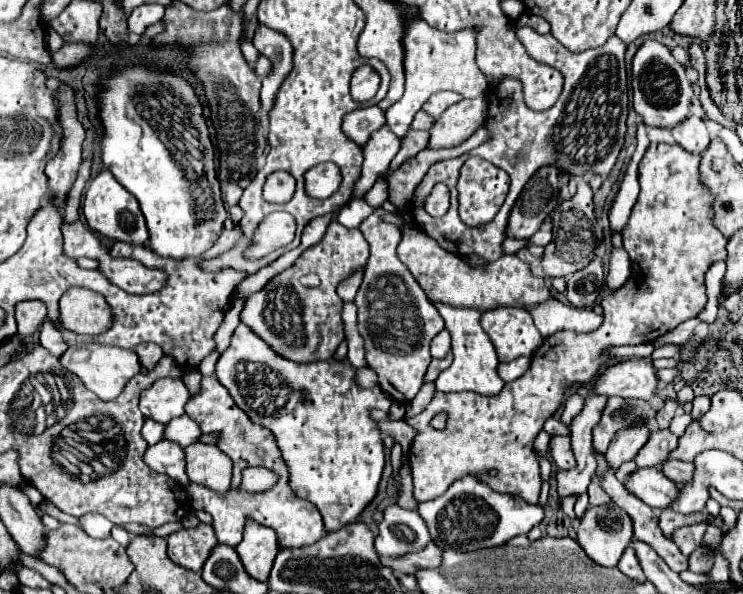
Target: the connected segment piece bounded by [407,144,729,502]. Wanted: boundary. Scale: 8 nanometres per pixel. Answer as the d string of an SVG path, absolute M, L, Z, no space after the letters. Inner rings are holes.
M651 144L639 164L639 184L641 194L633 206L633 212L629 216L627 226L623 228L623 246L627 254L631 256L633 274L623 288L603 296L603 324L595 332L557 332L541 344L541 348L533 354L531 368L515 380L515 384L505 384L503 390L495 396L481 396L475 392L435 392L433 400L427 404L427 408L407 420L413 428L417 428L417 436L409 450L409 464L415 484L415 498L419 502L433 500L441 496L457 478L463 478L465 474L477 474L483 478L491 488L497 492L511 492L517 496L523 496L527 502L537 502L541 492L541 468L539 460L533 452L533 440L541 432L547 418L551 418L561 402L565 392L573 384L587 384L593 382L599 376L599 370L611 360L611 354L607 352L611 346L633 346L643 342L653 342L659 336L671 332L681 322L699 316L707 304L705 294L705 274L711 268L713 262L727 258L727 238L717 230L713 224L713 194L705 184L701 184L699 174L699 162L701 158L683 152L679 144ZM437 412L447 412L449 422L445 430L433 430L431 418ZM489 470L497 470L497 476L487 478Z

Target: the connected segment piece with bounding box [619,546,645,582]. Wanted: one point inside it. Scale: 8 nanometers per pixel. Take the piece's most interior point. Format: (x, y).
(629, 565)

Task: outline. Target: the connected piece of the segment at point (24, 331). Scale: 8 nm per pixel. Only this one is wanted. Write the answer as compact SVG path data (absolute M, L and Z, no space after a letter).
M29 300L29 302L19 302L15 306L15 320L17 320L17 334L27 340L33 336L39 328L41 322L47 316L47 308L39 300Z

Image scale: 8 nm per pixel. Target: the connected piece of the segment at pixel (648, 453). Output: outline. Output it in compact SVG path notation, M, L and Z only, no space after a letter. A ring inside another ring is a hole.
M669 430L651 432L647 444L641 448L641 452L635 456L635 464L639 468L661 468L661 464L669 458L669 452L677 448L677 438Z

